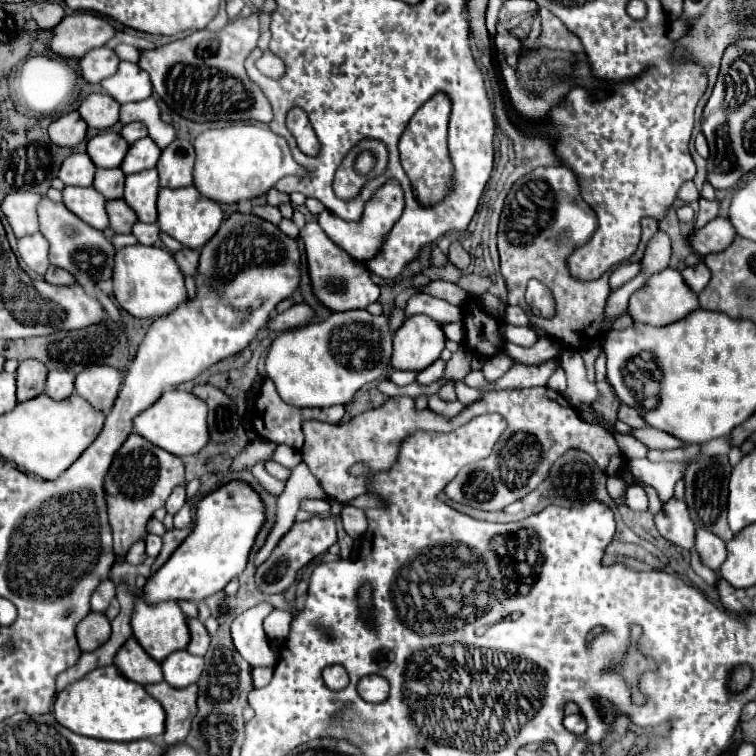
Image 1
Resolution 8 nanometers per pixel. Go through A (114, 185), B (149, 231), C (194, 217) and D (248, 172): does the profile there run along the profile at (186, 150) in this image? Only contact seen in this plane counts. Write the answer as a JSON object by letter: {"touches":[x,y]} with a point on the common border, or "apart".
{"A":"apart","B":"apart","C":{"touches":[176,188]},"D":{"touches":[194,161]}}

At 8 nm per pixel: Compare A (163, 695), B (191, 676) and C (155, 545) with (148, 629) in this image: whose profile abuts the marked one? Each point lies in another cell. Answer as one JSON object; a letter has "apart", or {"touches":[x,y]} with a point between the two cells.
{"A":"apart","B":{"touches":[173,652]},"C":"apart"}

